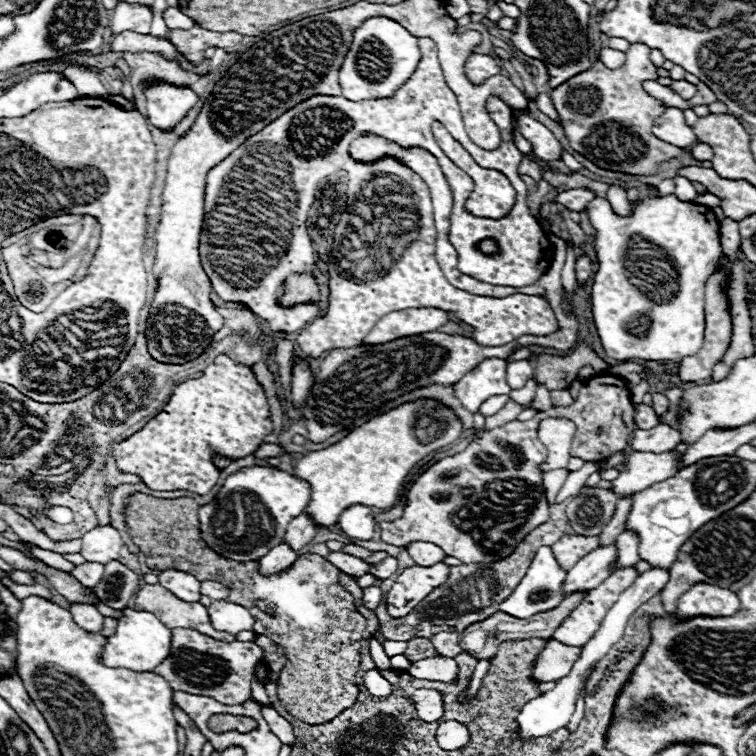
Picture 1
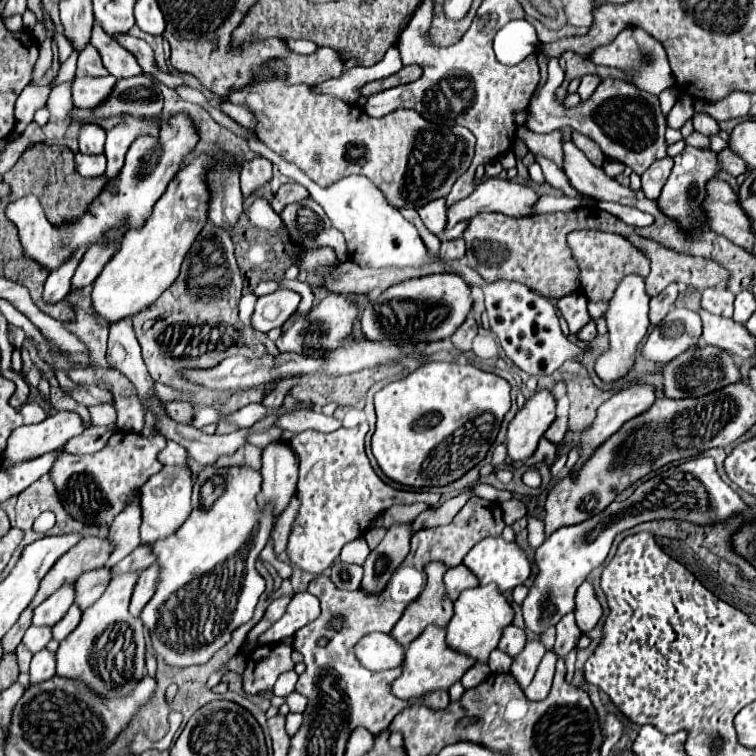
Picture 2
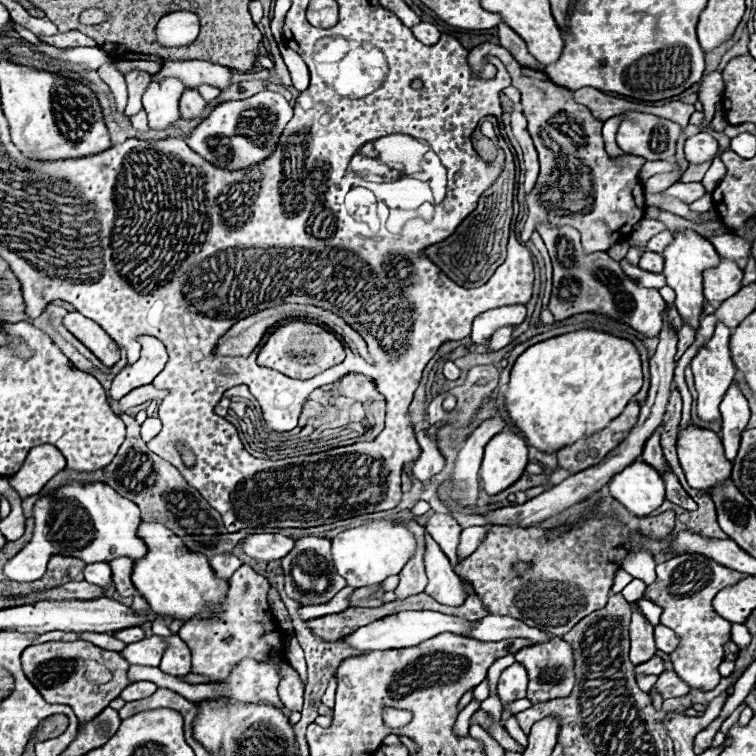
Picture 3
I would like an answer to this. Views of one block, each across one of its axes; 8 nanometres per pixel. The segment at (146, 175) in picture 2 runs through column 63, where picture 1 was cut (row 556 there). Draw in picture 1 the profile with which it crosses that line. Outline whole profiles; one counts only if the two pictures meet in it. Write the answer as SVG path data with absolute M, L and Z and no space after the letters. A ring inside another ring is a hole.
M252 466L242 468L236 474L228 476L222 490L216 498L200 506L200 532L206 544L236 562L260 560L284 540L286 526L300 512L306 510L310 502L310 484L296 478L290 472L270 468L270 466Z

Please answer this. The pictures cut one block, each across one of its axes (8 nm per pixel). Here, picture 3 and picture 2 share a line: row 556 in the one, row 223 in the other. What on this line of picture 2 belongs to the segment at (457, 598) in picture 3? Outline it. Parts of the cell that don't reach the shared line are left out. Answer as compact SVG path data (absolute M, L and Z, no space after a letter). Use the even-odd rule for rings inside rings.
M438 198L438 200L418 208L418 214L420 214L422 222L426 224L426 228L432 234L440 234L446 228L446 204L444 204L444 198Z

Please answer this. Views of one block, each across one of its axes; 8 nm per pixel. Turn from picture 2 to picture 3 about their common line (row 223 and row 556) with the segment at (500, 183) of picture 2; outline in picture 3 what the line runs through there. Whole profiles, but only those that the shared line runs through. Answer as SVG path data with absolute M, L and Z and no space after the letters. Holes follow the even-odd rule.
M434 514L426 522L426 530L438 542L438 546L450 558L450 562L456 566L460 562L458 560L458 544L460 544L462 526L450 514Z

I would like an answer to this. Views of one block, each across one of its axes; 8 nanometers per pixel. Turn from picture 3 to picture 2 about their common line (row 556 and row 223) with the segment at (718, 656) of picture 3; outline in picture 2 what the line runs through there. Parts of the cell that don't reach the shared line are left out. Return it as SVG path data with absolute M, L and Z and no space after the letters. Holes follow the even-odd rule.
M686 146L682 154L674 158L674 170L662 188L662 194L658 198L658 208L678 224L680 230L684 230L688 236L698 236L706 228L706 214L702 208L702 202L706 198L706 184L716 178L720 172L720 164L716 158L716 152L712 150L698 150L692 146Z

